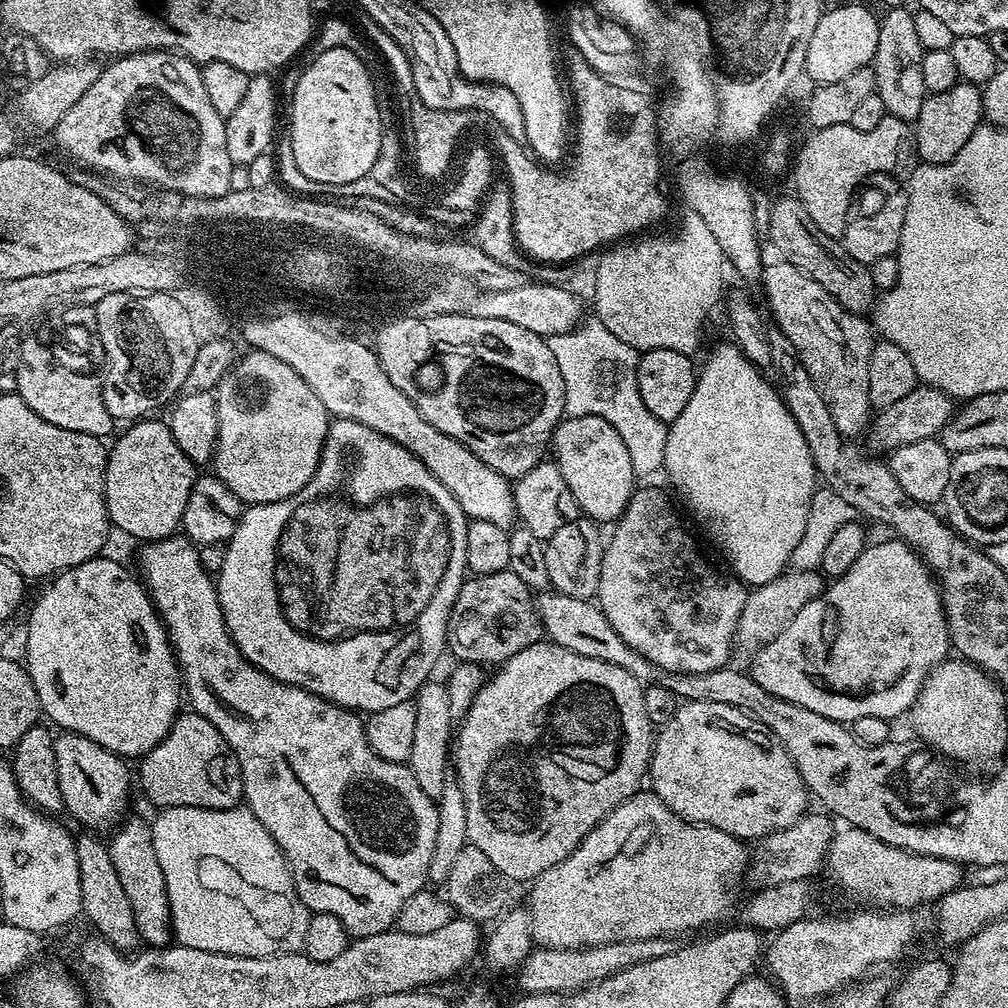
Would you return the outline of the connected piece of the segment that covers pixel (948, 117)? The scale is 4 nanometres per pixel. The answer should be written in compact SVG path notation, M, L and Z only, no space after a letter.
M957 82L950 90L928 94L922 102L921 112L914 121L916 154L925 164L945 164L970 142L970 134L979 128L984 114L984 97L977 85Z

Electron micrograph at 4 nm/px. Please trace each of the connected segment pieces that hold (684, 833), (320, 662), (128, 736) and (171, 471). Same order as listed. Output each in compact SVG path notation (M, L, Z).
M641 790L635 796L631 796L626 802L622 802L608 817L603 820L590 834L586 834L584 841L570 853L558 866L550 866L540 876L536 877L531 885L532 893L528 896L527 911L532 918L532 938L542 948L597 948L599 944L613 944L614 942L626 942L627 940L645 940L646 938L658 938L659 936L679 937L679 932L696 932L699 928L708 928L716 924L732 908L732 891L735 890L739 880L745 879L750 863L750 852L745 841L735 840L726 830L712 828L708 824L692 824L689 820L683 820L666 802L657 798L651 790Z
M333 419L328 426L328 437L324 439L324 449L320 455L320 461L316 467L314 478L310 478L310 482L306 482L306 486L302 486L302 490L298 490L298 494L294 494L290 498L279 500L278 502L270 502L269 504L253 504L245 507L244 516L240 519L238 530L228 540L226 545L226 562L222 564L222 570L219 572L218 579L216 580L216 593L218 594L218 602L222 606L222 614L224 615L228 632L232 636L232 641L236 643L238 650L252 665L262 669L266 674L270 674L270 678L274 678L283 684L293 684L299 688L305 688L307 692L313 692L316 696L321 696L338 706L351 708L361 714L371 714L378 710L386 710L386 706L398 706L398 702L412 700L420 687L423 684L429 683L431 676L428 675L435 670L436 663L440 660L440 655L446 652L452 607L458 598L458 590L463 586L466 573L468 572L468 563L466 562L466 530L468 529L468 521L469 517L464 515L462 506L458 506L458 498L454 498L454 494L450 494L450 490L446 490L446 486L442 486L442 482L438 482L438 478L434 478L434 474L430 474L430 470L425 464L410 450L406 450L406 446L402 446L398 442L394 442L374 430L370 430L370 426L362 426L353 420Z
M104 559L87 560L59 573L49 583L53 584L37 598L36 606L28 618L28 660L26 659L26 667L30 678L33 679L34 688L37 690L43 715L49 716L57 724L57 729L82 734L86 738L90 738L90 742L98 742L98 746L102 746L119 756L142 758L150 750L154 750L154 746L158 746L158 742L162 742L162 738L166 738L170 726L181 711L182 672L178 667L172 644L168 641L168 629L165 628L164 621L160 619L160 614L156 611L156 606L152 603L152 598L148 595L143 583L135 575L132 577L118 561Z
M141 418L128 428L120 437L115 437L116 445L111 445L106 466L106 482L104 497L108 507L108 518L128 536L133 536L139 542L164 540L173 535L181 527L186 502L190 499L190 490L198 475L197 465L192 463L186 454L182 454L182 446L174 442L174 434L168 429L163 419Z

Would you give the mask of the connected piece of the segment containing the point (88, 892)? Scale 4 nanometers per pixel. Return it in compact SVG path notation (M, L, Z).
M77 835L75 837L76 853L78 854L78 878L82 886L80 907L83 915L85 917L88 915L89 922L96 927L93 928L95 935L102 937L106 942L110 942L110 946L114 946L118 951L125 954L135 953L141 947L142 941L138 934L138 926L134 923L134 910L130 907L130 898L126 898L126 890L118 878L118 870L114 870L114 862L110 862L107 843L99 835L84 835L88 836Z

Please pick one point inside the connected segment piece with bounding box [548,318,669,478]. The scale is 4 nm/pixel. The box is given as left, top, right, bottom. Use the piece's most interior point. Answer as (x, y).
(600, 372)

